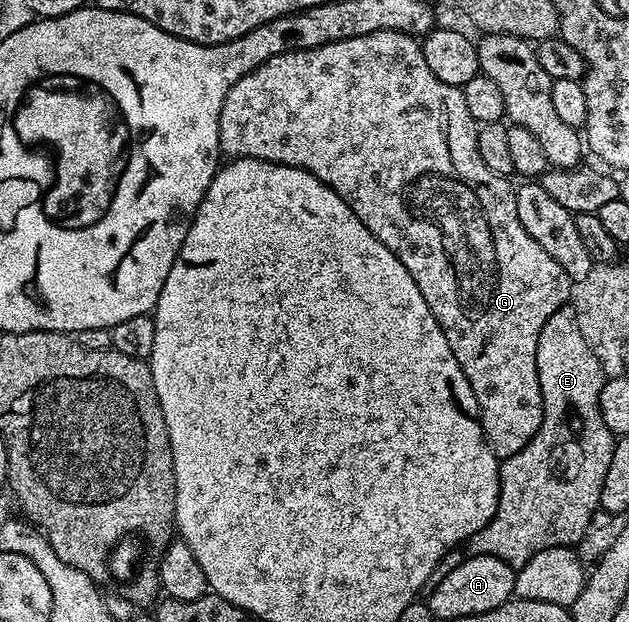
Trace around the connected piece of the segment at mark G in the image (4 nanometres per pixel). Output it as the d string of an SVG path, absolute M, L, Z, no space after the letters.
M377 30L373 34L361 34L361 38L345 38L341 42L329 42L325 46L317 46L313 50L282 52L273 58L269 58L269 62L265 62L259 68L254 68L249 74L245 74L245 78L241 78L232 86L225 98L225 106L221 106L219 151L227 158L253 156L256 160L269 160L275 164L288 164L294 168L304 168L309 174L313 174L318 178L321 183L329 185L346 202L349 210L353 210L353 214L357 214L357 218L361 218L363 225L398 258L401 266L405 266L405 270L409 270L409 274L413 274L413 282L417 282L421 294L425 294L425 302L429 302L429 310L433 310L433 318L437 318L437 322L441 326L441 330L445 334L445 338L449 342L449 346L453 350L453 354L457 358L465 378L469 378L469 386L473 386L473 394L479 407L477 414L487 436L488 444L493 449L495 456L500 460L504 460L521 450L525 450L525 446L529 446L529 442L535 437L537 430L541 426L543 403L541 402L541 382L539 381L539 371L537 370L537 338L541 338L541 326L545 326L545 322L549 322L549 318L553 318L556 310L562 308L564 304L570 301L573 282L567 277L565 270L561 270L561 266L557 266L557 262L553 262L553 258L549 258L549 254L545 254L545 250L541 250L541 246L537 246L537 242L533 242L533 238L527 233L525 226L521 226L521 218L517 218L517 202L515 201L515 188L511 184L512 181L508 177L493 174L493 170L489 170L489 166L485 166L485 161L481 159L481 150L477 150L477 134L479 129L480 125L476 124L473 114L469 114L469 110L465 106L463 89L455 88L449 82L441 82L441 78L437 78L437 74L433 74L433 70L429 70L429 66L425 62L422 43L412 33Z

